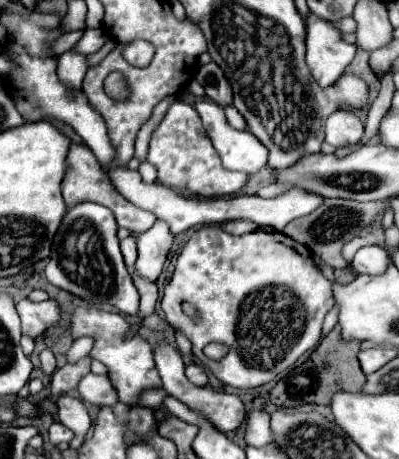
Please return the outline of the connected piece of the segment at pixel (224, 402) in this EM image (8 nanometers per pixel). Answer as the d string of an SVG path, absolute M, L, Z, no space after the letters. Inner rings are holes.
M165 344L157 346L157 348L155 348L155 364L157 364L159 376L161 376L161 380L163 380L163 390L165 390L169 396L173 396L173 398L177 398L179 402L183 402L189 410L193 410L195 414L199 414L201 418L205 418L215 430L219 430L219 432L223 432L223 434L233 432L233 430L237 430L237 428L243 424L243 420L247 418L245 404L241 402L239 396L235 396L235 394L225 394L225 392L215 392L213 388L199 388L199 386L191 384L191 382L187 380L187 376L185 376L183 358L181 358L181 354L179 354L175 348L165 346Z

